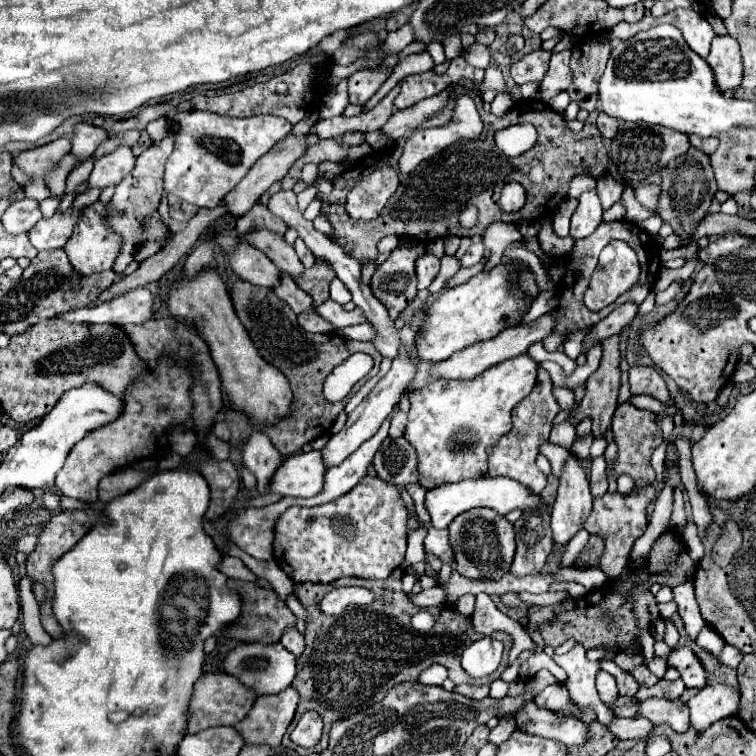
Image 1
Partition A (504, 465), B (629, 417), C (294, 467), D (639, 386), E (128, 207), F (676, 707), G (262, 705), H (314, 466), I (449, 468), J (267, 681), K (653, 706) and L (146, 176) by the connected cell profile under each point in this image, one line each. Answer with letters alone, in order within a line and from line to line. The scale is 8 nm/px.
A
B
C H
D
E L
F K
G
I
J

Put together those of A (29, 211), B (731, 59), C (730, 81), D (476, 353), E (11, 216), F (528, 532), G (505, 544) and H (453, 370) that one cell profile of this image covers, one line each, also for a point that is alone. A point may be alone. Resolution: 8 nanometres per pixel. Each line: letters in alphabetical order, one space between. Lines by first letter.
A E
B C
D H
F
G

